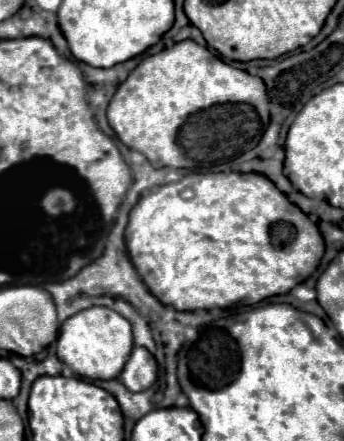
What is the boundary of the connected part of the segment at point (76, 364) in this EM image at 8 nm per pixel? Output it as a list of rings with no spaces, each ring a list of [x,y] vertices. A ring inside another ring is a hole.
[[[89,307],[69,317],[59,331],[57,337],[57,357],[65,361],[73,373],[87,379],[115,379],[129,359],[129,351],[133,349],[131,325],[125,317],[109,307]]]

